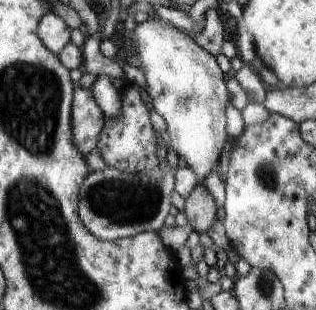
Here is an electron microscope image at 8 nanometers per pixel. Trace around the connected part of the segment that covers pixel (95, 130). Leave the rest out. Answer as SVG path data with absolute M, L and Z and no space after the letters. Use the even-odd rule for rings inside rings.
M76 84L71 114L72 139L74 145L82 157L87 157L91 150L95 150L99 140L99 135L101 134L101 129L104 125L103 111L99 108L99 106L97 106L90 88L83 89Z

